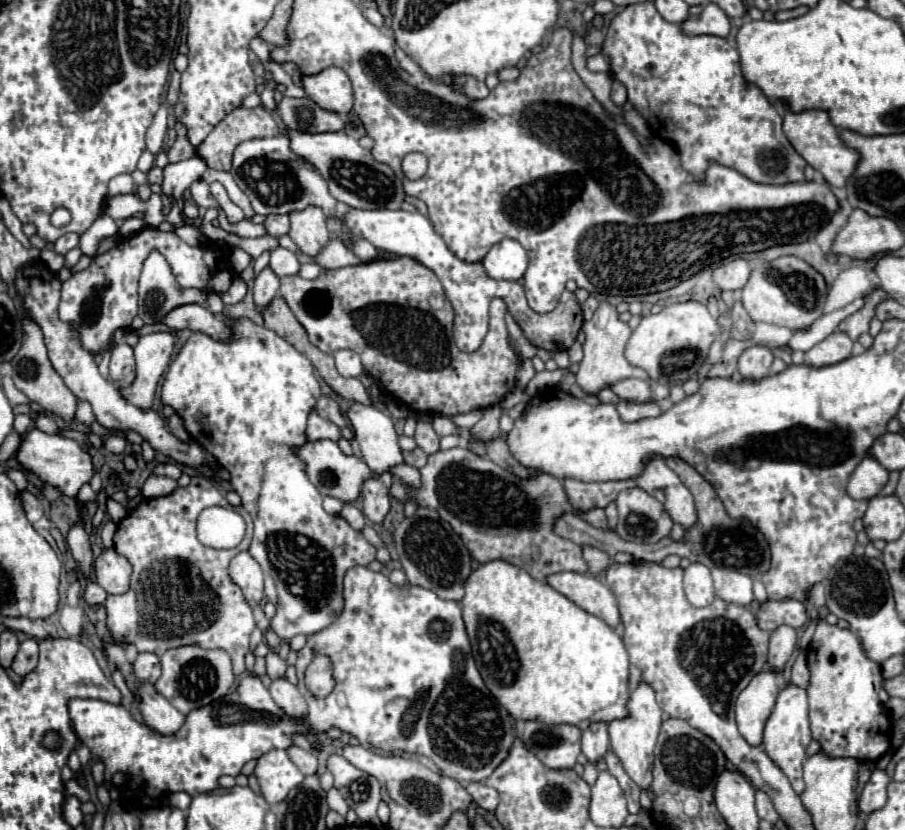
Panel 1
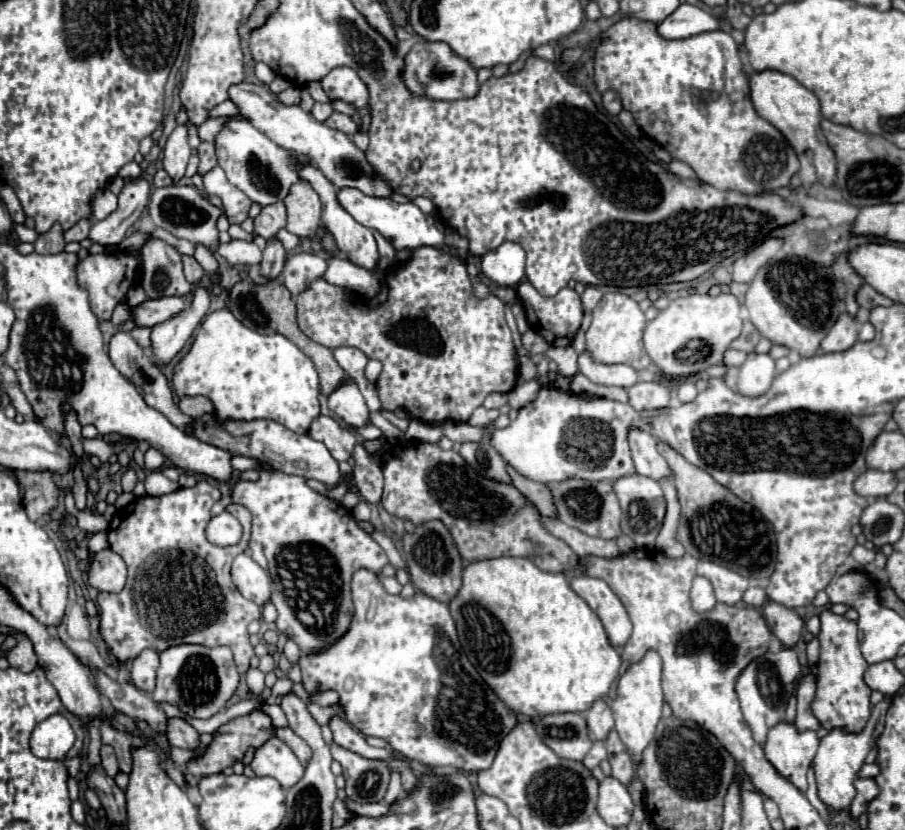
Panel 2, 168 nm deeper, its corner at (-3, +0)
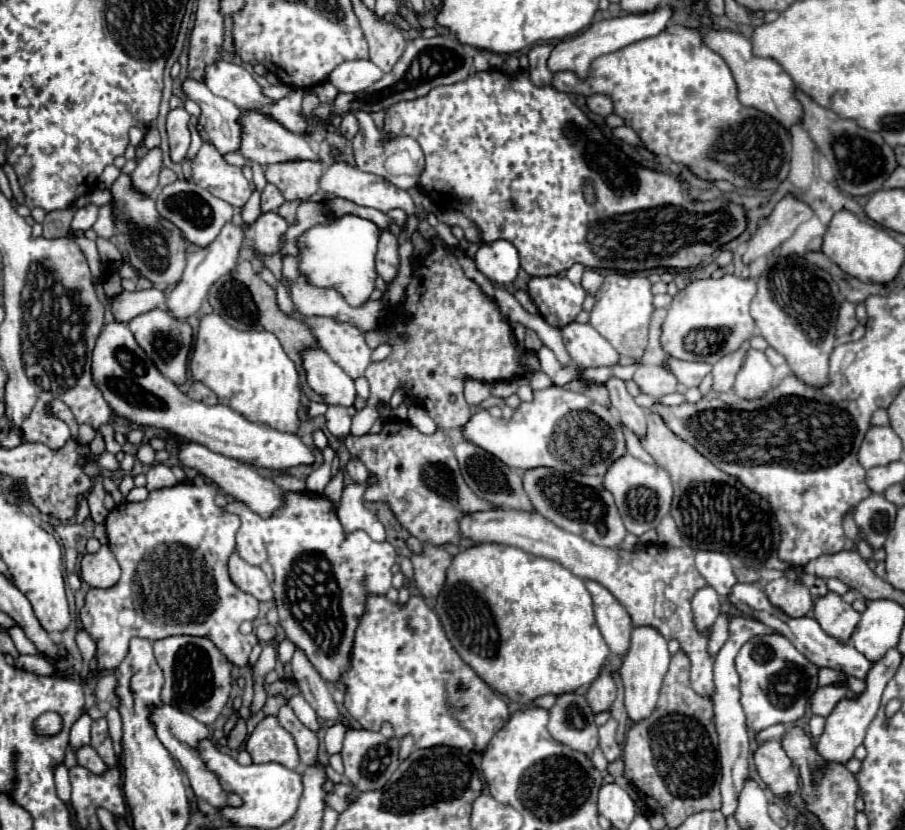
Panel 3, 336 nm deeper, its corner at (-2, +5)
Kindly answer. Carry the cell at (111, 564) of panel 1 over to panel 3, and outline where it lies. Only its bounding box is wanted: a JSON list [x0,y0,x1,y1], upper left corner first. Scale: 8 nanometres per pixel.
[81,544,121,588]

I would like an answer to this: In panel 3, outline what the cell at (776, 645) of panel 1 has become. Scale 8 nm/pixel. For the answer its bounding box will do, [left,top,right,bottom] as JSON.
[763,576,813,618]

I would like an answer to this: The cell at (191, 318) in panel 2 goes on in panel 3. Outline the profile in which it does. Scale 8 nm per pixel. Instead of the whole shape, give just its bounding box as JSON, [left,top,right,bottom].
[167,222,245,320]

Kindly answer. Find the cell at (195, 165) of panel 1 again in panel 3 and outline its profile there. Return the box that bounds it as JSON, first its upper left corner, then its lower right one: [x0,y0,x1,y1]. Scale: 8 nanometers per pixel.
[167,108,191,162]

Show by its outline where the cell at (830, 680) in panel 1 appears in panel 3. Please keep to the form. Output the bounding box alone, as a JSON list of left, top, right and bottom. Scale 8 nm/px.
[815,592,859,644]

